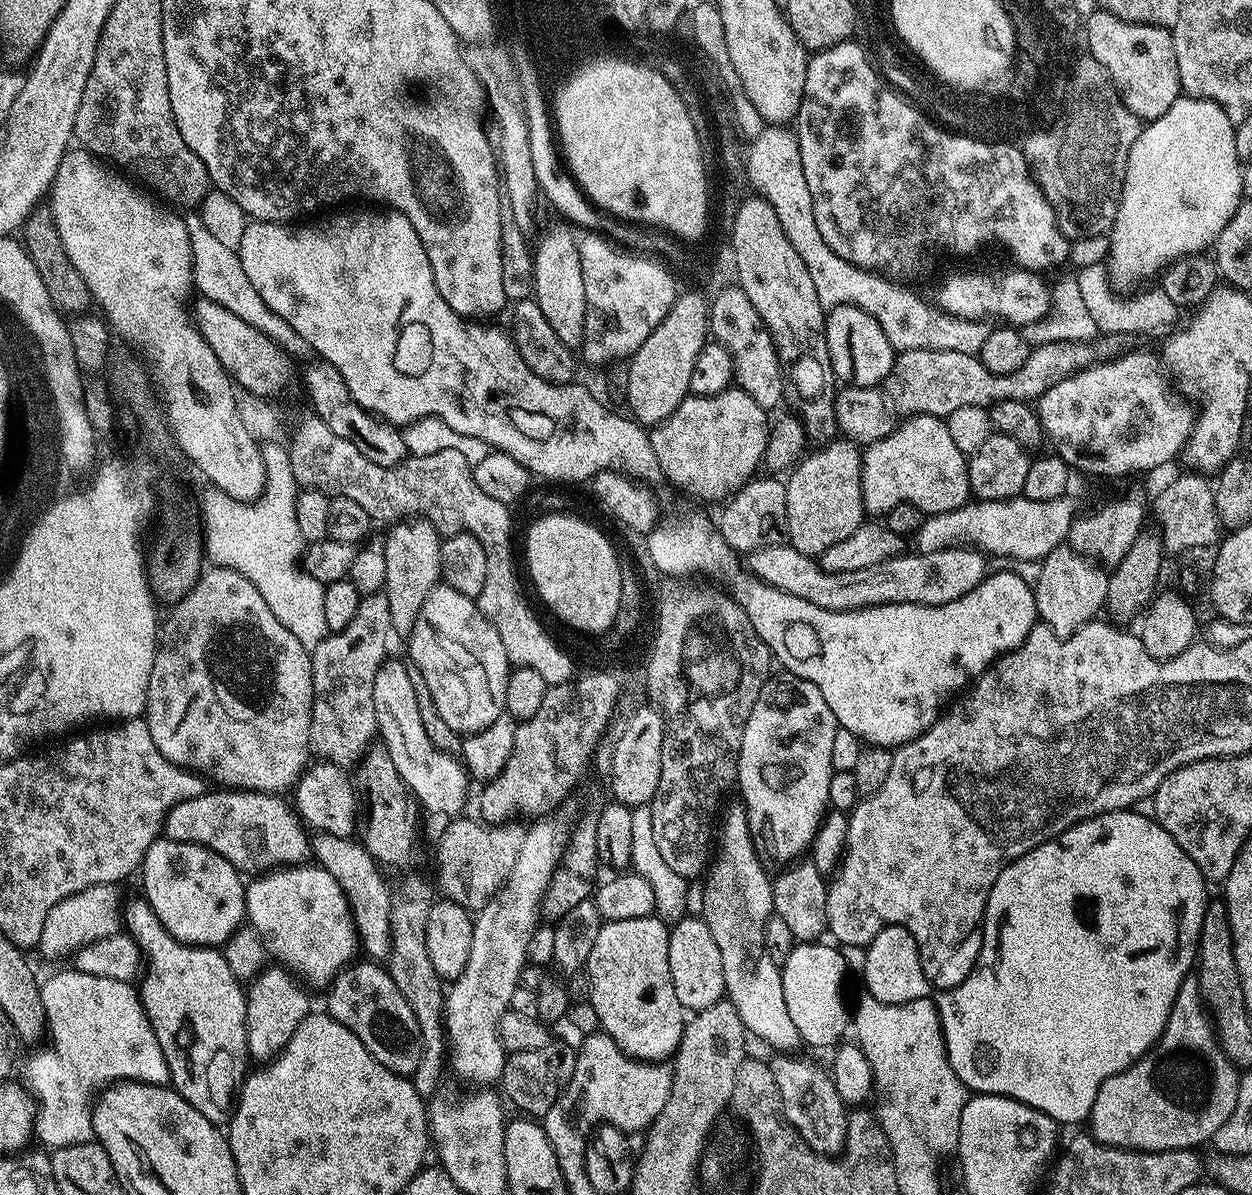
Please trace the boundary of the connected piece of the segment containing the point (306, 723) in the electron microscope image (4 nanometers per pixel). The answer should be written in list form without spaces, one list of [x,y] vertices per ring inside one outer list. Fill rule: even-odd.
[[[209,567],[207,570],[201,571],[198,582],[184,595],[181,600],[171,605],[168,617],[162,620],[162,635],[158,640],[156,649],[156,657],[154,658],[154,666],[150,670],[150,686],[146,694],[146,702],[144,703],[144,711],[142,718],[148,724],[150,730],[150,738],[154,738],[154,746],[158,746],[158,750],[167,760],[174,762],[179,768],[189,768],[191,772],[198,772],[201,776],[209,781],[217,780],[217,785],[223,786],[228,790],[243,790],[246,792],[271,792],[273,794],[284,794],[284,791],[291,789],[299,780],[304,769],[309,767],[310,759],[310,722],[312,721],[312,695],[314,694],[314,686],[312,685],[312,658],[309,649],[302,646],[302,642],[298,642],[298,638],[294,638],[294,634],[290,634],[290,630],[286,630],[286,626],[282,626],[282,622],[278,622],[278,618],[274,618],[274,613],[270,610],[270,606],[266,606],[266,601],[262,598],[262,594],[258,594],[258,590],[254,590],[254,582],[250,582],[246,578],[242,578],[242,574],[238,574],[229,568]]]

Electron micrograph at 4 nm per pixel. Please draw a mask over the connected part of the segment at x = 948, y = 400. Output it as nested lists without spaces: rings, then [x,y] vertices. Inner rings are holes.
[[[1101,335],[1089,342],[1086,340],[1059,340],[1053,344],[1038,344],[1029,351],[1026,362],[1022,362],[1014,374],[990,374],[982,366],[979,355],[958,354],[958,350],[910,350],[901,352],[892,363],[890,374],[882,385],[887,403],[904,414],[938,416],[947,418],[962,406],[988,408],[998,402],[1023,400],[1036,402],[1050,386],[1058,386],[1067,376],[1081,372],[1101,360],[1113,360],[1129,347],[1126,336]]]

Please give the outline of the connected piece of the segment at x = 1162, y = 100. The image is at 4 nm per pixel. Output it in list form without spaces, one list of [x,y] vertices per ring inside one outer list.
[[[1096,10],[1086,20],[1088,25],[1088,44],[1086,43],[1086,51],[1100,64],[1103,69],[1106,66],[1118,66],[1120,70],[1132,70],[1130,74],[1134,74],[1134,90],[1144,92],[1144,84],[1146,84],[1146,100],[1148,102],[1148,122],[1157,120],[1159,116],[1169,115],[1173,111],[1172,103],[1176,100],[1176,95],[1181,95],[1180,77],[1176,74],[1176,58],[1172,54],[1172,38],[1167,27],[1156,27],[1152,24],[1130,24],[1126,21],[1119,20],[1111,16],[1108,12]]]

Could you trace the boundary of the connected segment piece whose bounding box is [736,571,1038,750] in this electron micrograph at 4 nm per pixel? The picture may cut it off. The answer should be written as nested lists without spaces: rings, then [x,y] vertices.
[[[993,571],[985,575],[984,580],[970,594],[958,598],[954,602],[946,602],[942,606],[922,606],[921,604],[883,604],[873,608],[859,608],[853,612],[831,612],[822,606],[814,606],[802,598],[794,598],[794,594],[786,594],[777,588],[770,588],[760,580],[751,579],[736,594],[744,612],[750,618],[756,633],[762,642],[778,661],[785,673],[802,678],[806,682],[814,682],[818,690],[822,690],[822,698],[826,698],[826,706],[834,714],[839,727],[850,730],[850,734],[859,736],[865,745],[877,748],[895,750],[900,745],[910,742],[915,736],[920,736],[935,722],[942,709],[949,703],[951,692],[959,693],[969,682],[976,679],[990,667],[998,657],[1006,652],[1012,652],[1026,638],[1026,634],[1037,623],[1036,594],[1033,585],[1027,584],[1014,572]]]

